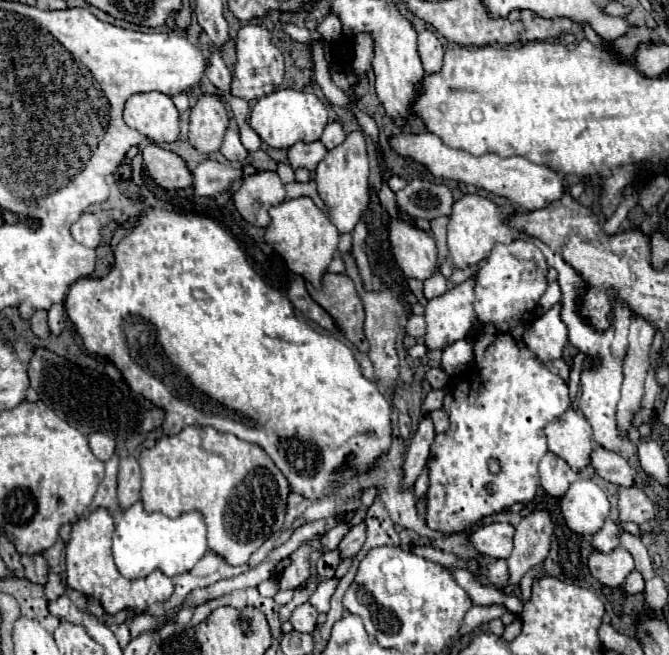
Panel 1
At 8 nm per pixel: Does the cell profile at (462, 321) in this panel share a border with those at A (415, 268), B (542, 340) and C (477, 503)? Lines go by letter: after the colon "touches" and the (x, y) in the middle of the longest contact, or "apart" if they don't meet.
A: apart
B: apart
C: touches (473, 300)

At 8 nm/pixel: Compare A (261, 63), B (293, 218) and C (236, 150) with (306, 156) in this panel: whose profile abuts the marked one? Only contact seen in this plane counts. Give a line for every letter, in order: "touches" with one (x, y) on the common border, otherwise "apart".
A: apart
B: apart
C: apart

